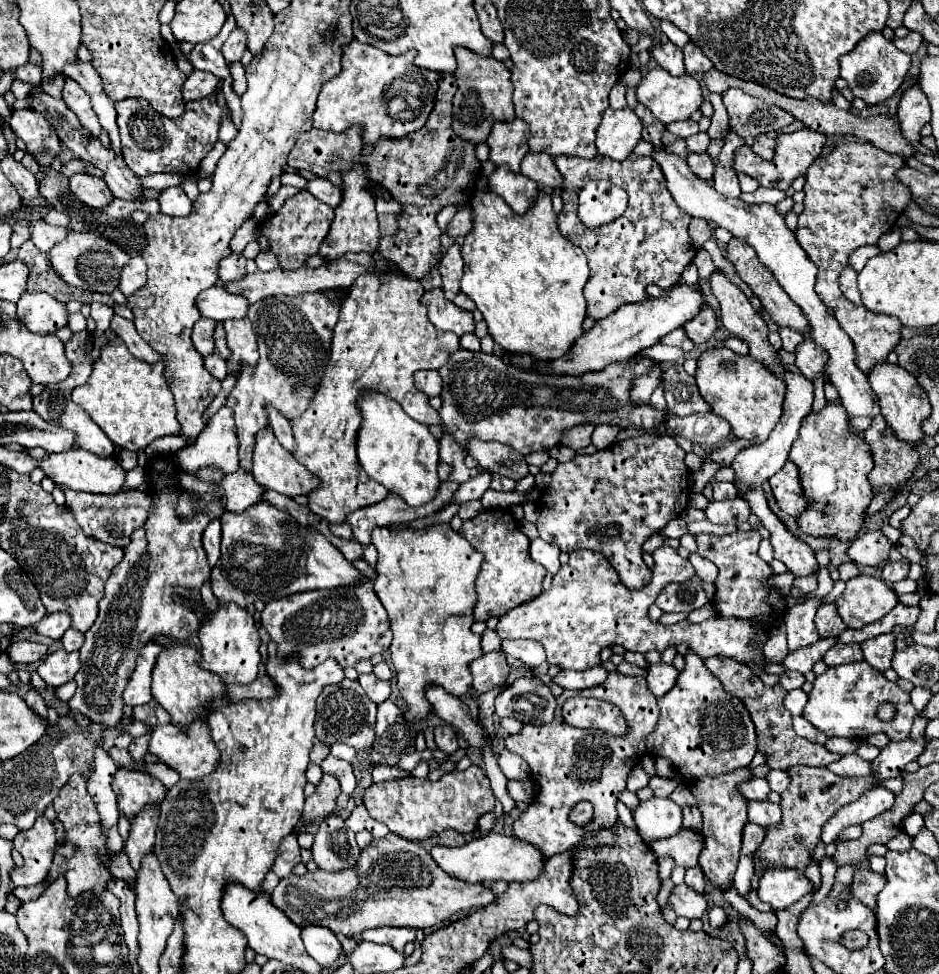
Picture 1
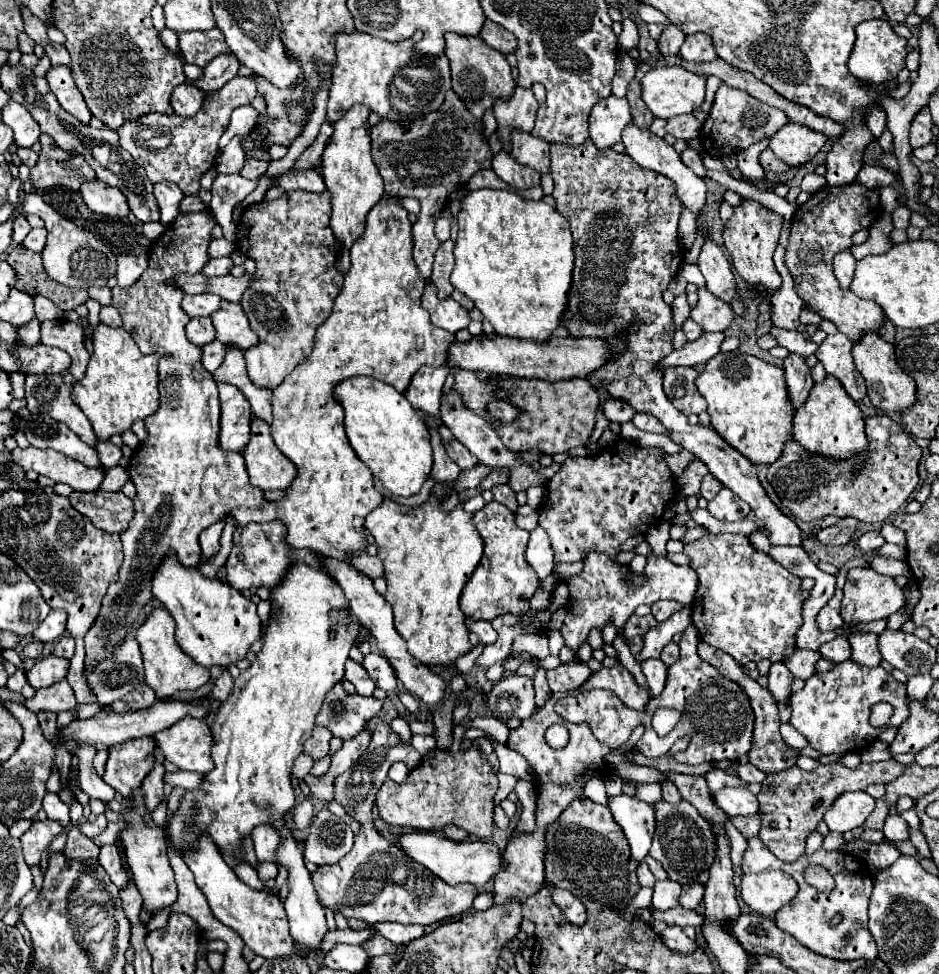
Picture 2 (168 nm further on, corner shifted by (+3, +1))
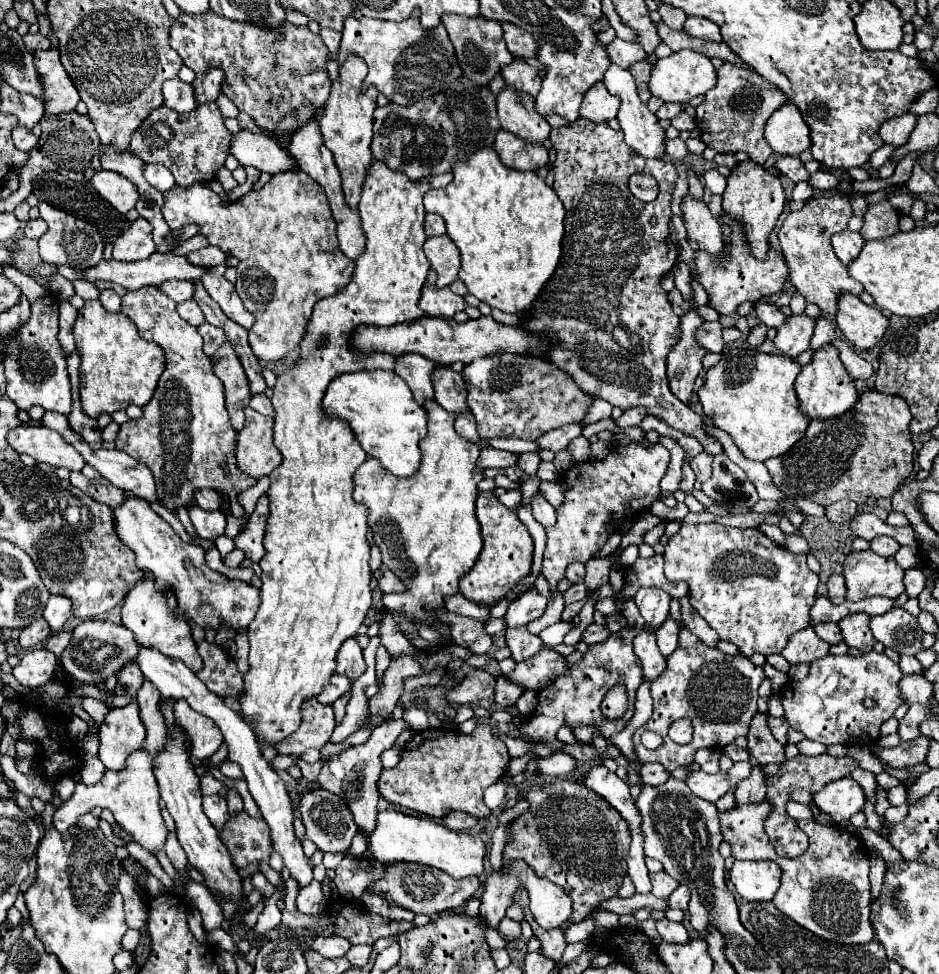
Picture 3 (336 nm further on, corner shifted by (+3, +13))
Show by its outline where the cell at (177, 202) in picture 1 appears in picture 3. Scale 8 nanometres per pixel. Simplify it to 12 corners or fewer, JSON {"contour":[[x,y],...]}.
{"contour":[[146,164],[144,178],[160,192],[176,182],[162,164]]}

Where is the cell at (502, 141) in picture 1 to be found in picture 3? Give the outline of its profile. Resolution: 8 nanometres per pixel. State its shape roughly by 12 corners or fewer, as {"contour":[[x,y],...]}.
{"contour":[[518,60],[502,68],[508,86],[536,96],[538,68]]}

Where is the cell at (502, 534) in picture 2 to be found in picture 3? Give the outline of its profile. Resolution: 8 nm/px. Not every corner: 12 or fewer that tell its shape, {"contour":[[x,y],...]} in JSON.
{"contour":[[480,492],[484,548],[460,594],[496,604],[532,566],[516,510]]}

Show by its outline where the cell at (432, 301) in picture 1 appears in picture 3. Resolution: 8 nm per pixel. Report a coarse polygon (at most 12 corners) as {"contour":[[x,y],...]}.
{"contour":[[430,270],[420,308],[426,316],[452,318],[466,308],[462,296],[436,286]]}

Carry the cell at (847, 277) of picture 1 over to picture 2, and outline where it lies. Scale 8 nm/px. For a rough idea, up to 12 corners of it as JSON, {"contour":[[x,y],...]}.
{"contour":[[850,250],[834,256],[834,276],[840,288],[854,278],[856,260]]}

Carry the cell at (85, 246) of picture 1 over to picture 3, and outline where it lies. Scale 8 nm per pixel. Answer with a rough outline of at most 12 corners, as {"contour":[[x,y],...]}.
{"contour":[[40,202],[44,262],[74,270],[102,260],[92,224]]}

